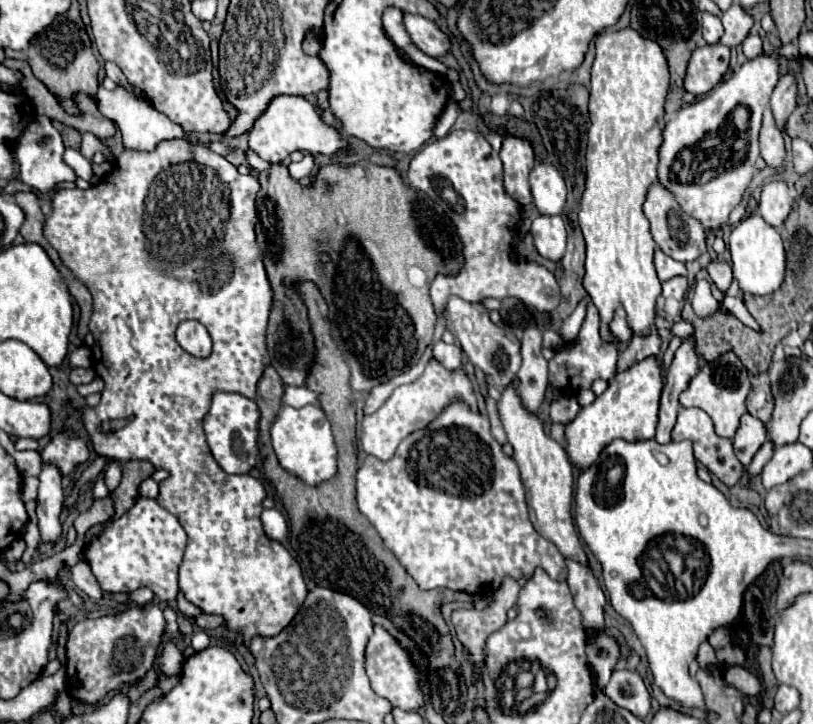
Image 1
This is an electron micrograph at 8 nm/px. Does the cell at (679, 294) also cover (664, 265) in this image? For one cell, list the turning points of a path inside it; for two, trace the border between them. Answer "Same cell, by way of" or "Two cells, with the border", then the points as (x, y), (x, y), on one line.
Two cells, with the border (662, 283), (665, 283), (667, 280), (670, 280), (675, 276), (687, 276)

